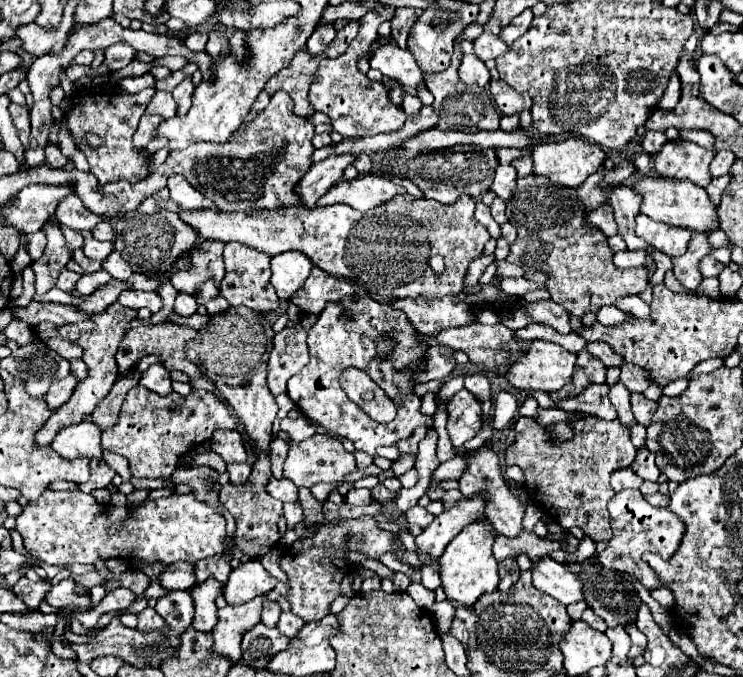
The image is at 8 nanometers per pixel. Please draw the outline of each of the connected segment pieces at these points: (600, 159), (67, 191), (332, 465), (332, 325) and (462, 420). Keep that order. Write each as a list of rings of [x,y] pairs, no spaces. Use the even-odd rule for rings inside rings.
[[[568,138],[562,142],[544,142],[534,146],[532,150],[532,160],[534,160],[534,174],[548,178],[552,184],[562,186],[562,188],[578,188],[584,184],[584,180],[604,168],[606,152],[598,148],[596,144],[590,144],[582,138]]]
[[[30,184],[18,192],[18,200],[6,208],[6,224],[20,232],[38,232],[60,200],[76,194],[74,184]]]
[[[314,434],[312,438],[302,442],[290,442],[290,450],[284,462],[284,478],[292,480],[296,486],[306,486],[306,488],[312,488],[318,482],[326,484],[342,482],[354,470],[356,470],[354,456],[346,452],[338,440],[328,438],[324,434]]]
[[[346,296],[340,302],[328,302],[308,332],[310,362],[288,382],[288,396],[314,424],[334,430],[336,434],[352,440],[356,450],[374,456],[376,448],[396,446],[400,440],[410,438],[418,426],[430,428],[434,424],[434,416],[428,416],[420,410],[422,398],[414,394],[416,382],[412,380],[412,374],[424,368],[422,362],[426,360],[428,348],[430,346],[418,338],[418,330],[408,322],[406,314],[396,308],[380,306],[368,296]],[[380,338],[394,342],[388,358],[378,356],[376,340]],[[348,366],[366,370],[368,376],[390,396],[398,408],[398,414],[392,422],[374,422],[364,410],[360,410],[356,402],[344,394],[338,384],[338,376]]]
[[[468,390],[456,392],[448,402],[448,434],[454,448],[472,440],[482,426],[482,406]]]

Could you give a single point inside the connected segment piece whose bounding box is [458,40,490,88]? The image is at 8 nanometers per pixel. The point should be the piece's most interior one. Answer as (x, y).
(472, 71)

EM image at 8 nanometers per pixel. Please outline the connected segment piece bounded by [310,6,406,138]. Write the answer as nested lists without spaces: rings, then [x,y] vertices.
[[[386,6],[370,10],[362,18],[360,34],[354,38],[348,52],[336,60],[324,58],[320,62],[314,82],[310,86],[310,106],[316,112],[324,112],[330,118],[332,128],[336,132],[340,132],[344,138],[364,138],[364,136],[374,136],[374,134],[382,134],[382,132],[392,132],[392,130],[402,128],[402,124],[406,120],[406,114],[402,112],[402,108],[390,104],[386,86],[382,82],[372,82],[356,66],[358,60],[368,54],[372,42],[378,38],[378,26],[384,20],[390,20],[392,14],[394,14],[394,10],[386,8]]]

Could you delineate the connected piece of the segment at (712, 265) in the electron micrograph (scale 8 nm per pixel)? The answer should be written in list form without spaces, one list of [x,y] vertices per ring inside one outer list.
[[[704,256],[704,260],[700,262],[700,272],[702,272],[704,278],[712,278],[712,276],[716,278],[722,270],[724,270],[724,264],[716,262],[716,260],[710,258],[710,256]]]

